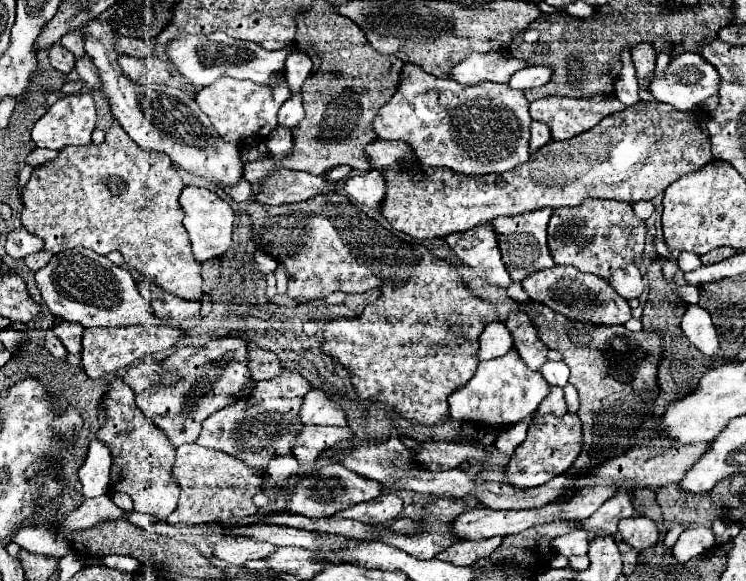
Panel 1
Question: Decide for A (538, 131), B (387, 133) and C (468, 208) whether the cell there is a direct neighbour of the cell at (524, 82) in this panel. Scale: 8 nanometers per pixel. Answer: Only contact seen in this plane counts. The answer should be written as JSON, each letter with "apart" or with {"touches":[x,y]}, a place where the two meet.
{"A":"apart","B":{"touches":[515,88]},"C":"apart"}

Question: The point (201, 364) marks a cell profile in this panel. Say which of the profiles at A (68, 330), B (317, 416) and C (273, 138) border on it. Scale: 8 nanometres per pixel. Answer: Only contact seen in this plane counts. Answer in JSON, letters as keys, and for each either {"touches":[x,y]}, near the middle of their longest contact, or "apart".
{"A":"apart","B":"apart","C":"apart"}

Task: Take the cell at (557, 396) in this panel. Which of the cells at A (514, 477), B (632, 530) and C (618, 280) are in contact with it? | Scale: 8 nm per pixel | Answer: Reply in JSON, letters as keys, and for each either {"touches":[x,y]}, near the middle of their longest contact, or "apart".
{"A":{"touches":[551,414]},"B":"apart","C":"apart"}

